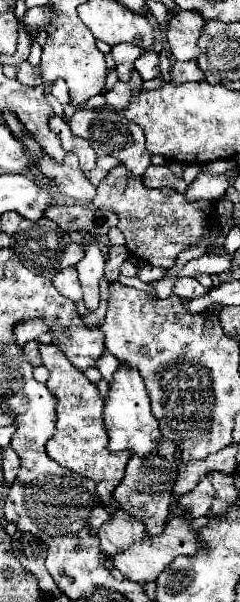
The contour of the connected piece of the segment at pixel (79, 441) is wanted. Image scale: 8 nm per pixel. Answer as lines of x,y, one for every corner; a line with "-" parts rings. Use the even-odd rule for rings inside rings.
55,343
39,345
39,353
43,359
43,365
49,369
47,387
57,397
57,431
47,441
47,455
57,461
59,465
81,473
87,479
93,479
95,483
107,483
111,485
111,491
121,483
123,471
131,458
130,451
111,452
107,449
107,429
103,423
103,399
99,395
99,389
87,381
87,377
77,371
65,353
57,349

